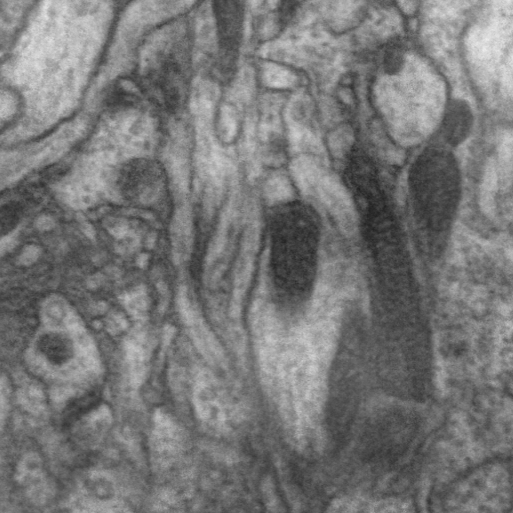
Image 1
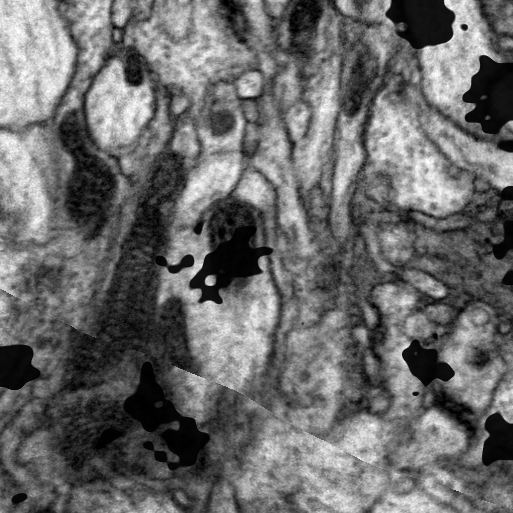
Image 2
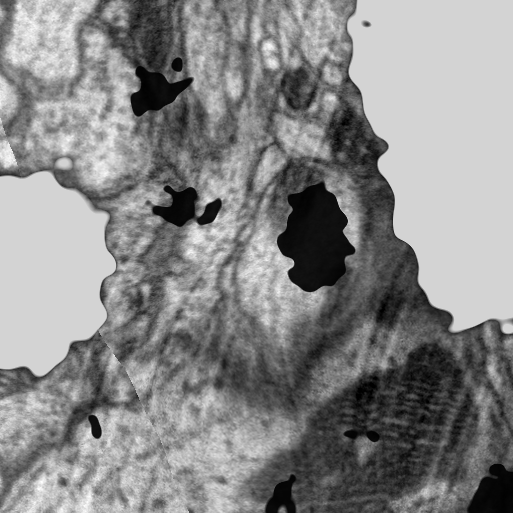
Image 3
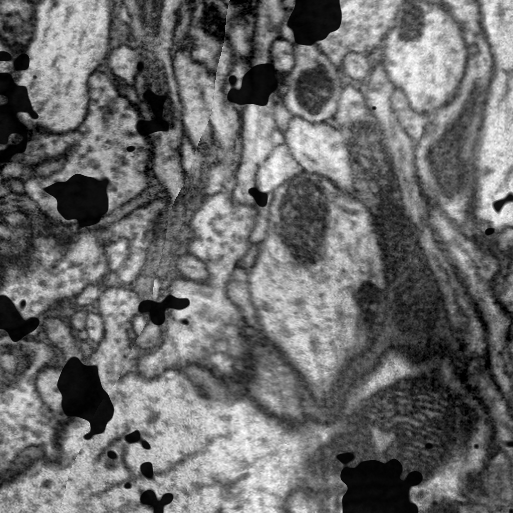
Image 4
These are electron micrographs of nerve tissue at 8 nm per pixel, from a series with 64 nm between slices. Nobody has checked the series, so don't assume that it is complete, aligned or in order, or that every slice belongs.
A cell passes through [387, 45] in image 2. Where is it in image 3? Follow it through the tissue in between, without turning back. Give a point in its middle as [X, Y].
[116, 10]

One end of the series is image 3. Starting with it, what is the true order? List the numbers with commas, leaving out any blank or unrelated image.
3, 4, 2, 1

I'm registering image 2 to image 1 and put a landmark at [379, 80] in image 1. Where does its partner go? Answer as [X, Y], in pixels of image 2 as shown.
[146, 91]

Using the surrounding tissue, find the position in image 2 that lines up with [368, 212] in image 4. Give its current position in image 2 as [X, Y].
[168, 228]

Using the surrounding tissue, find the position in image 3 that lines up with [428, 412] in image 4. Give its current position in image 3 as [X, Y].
[416, 411]

